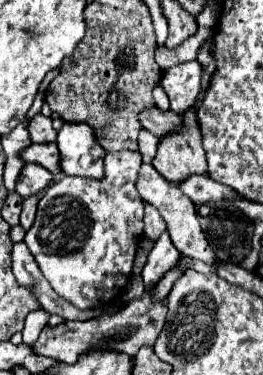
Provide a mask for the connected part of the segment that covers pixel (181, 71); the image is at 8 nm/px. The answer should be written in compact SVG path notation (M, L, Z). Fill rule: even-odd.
M198 61L176 65L164 71L162 87L170 99L170 109L178 115L184 115L192 105L200 91L200 75L202 67Z

